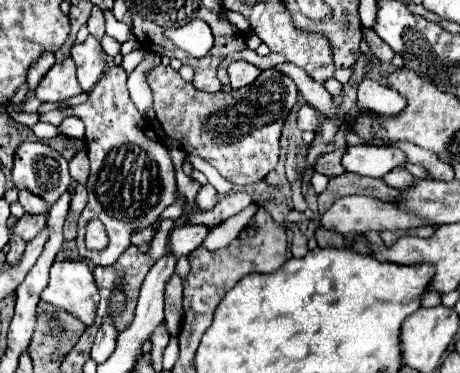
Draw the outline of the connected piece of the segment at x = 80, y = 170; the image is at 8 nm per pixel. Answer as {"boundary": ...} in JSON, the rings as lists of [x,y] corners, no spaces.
{"boundary":[[[79,152],[79,156],[73,156],[71,162],[69,162],[69,172],[71,172],[71,178],[77,180],[79,184],[85,184],[87,182],[87,176],[89,176],[89,160],[87,160],[87,152]]]}

